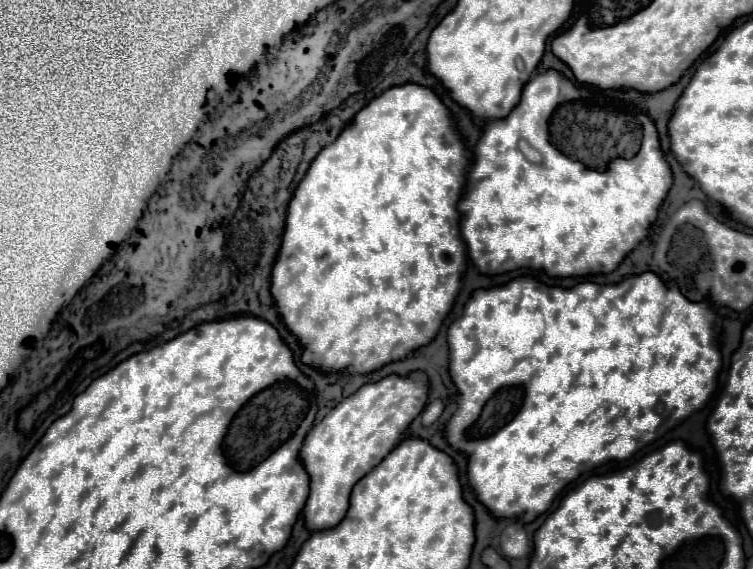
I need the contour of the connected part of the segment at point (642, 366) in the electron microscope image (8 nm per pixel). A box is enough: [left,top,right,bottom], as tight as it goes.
[446,272,722,522]

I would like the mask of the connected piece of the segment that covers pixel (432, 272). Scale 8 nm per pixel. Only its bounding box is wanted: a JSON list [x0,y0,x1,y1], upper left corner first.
[272,82,470,374]

